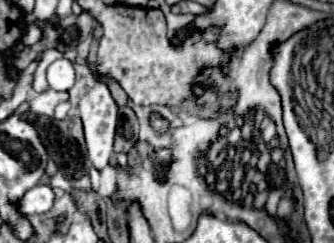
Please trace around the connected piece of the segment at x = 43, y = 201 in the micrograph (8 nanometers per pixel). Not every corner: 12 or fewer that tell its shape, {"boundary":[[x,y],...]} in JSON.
{"boundary":[[37,184],[21,198],[21,212],[43,214],[53,208],[55,192]]}

